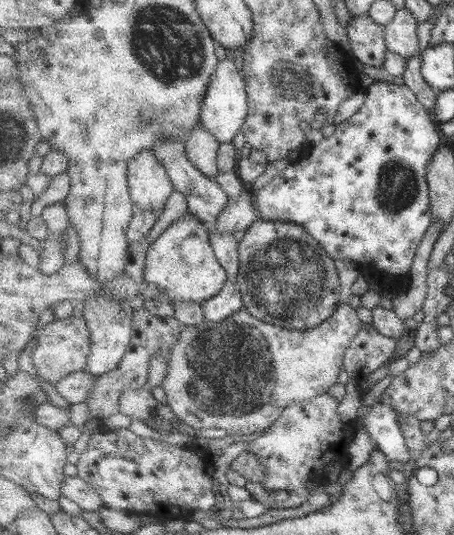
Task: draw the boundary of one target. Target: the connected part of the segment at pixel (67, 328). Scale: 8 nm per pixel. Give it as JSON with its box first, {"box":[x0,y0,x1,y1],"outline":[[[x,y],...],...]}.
{"box":[32,316,90,384],"outline":[[[84,316],[66,317],[60,320],[46,319],[38,345],[32,354],[32,362],[41,380],[56,384],[70,373],[86,370],[90,356],[90,330]]]}

